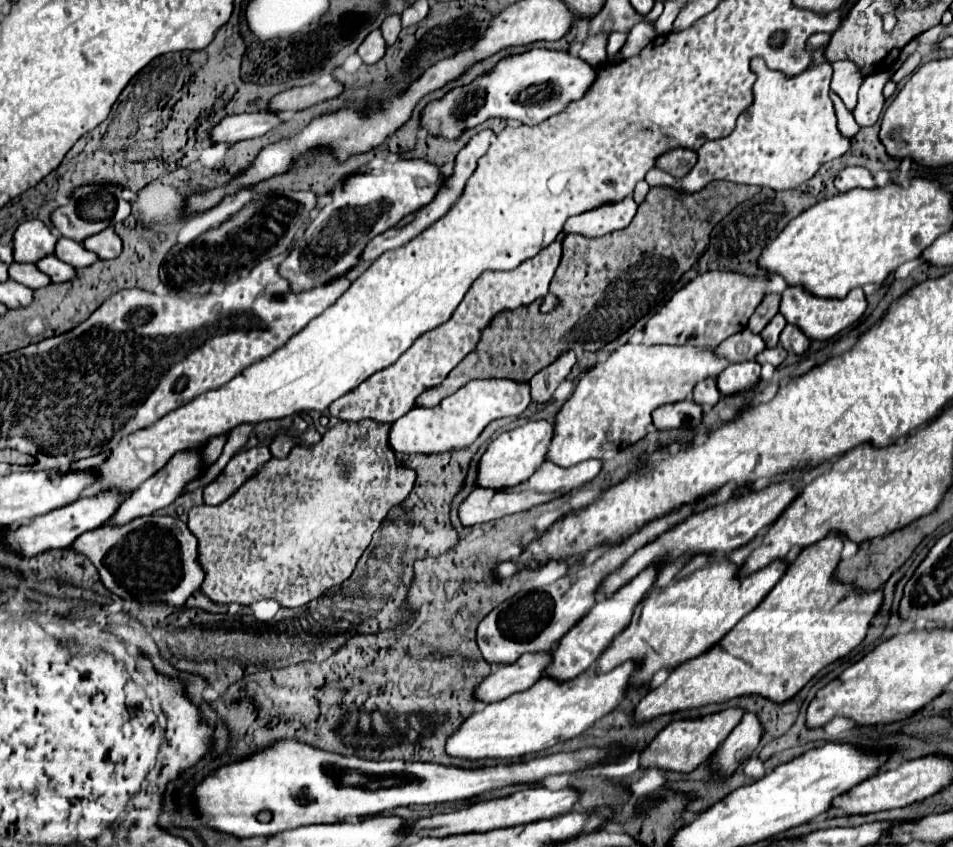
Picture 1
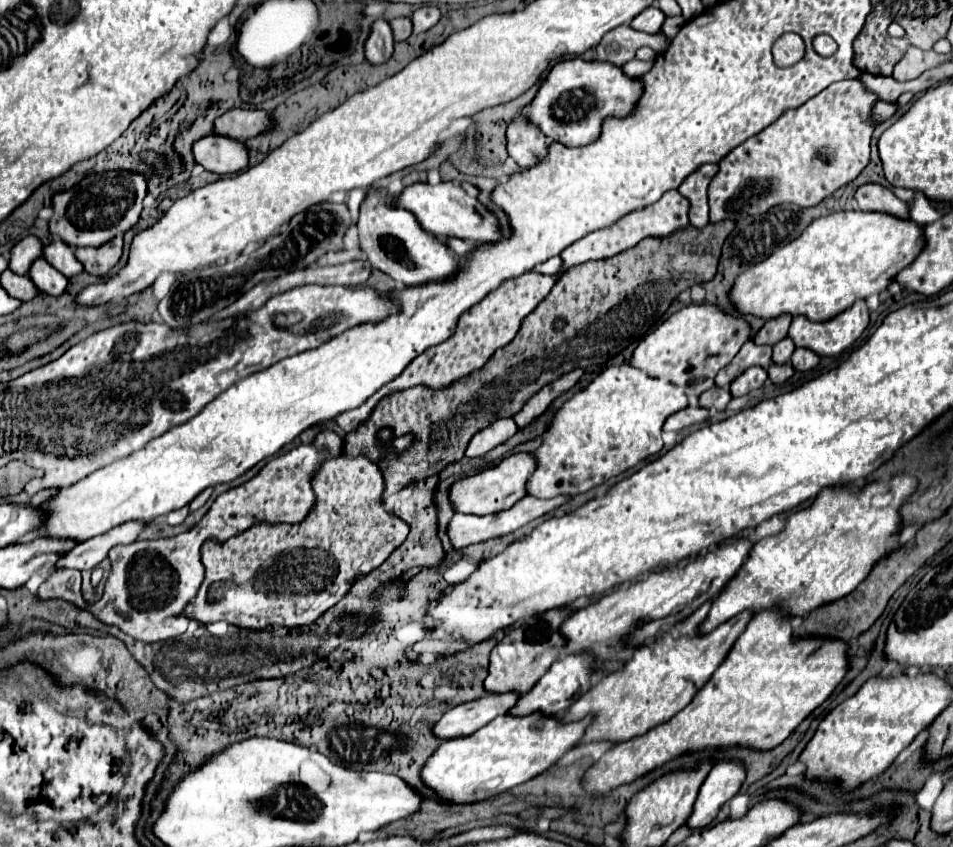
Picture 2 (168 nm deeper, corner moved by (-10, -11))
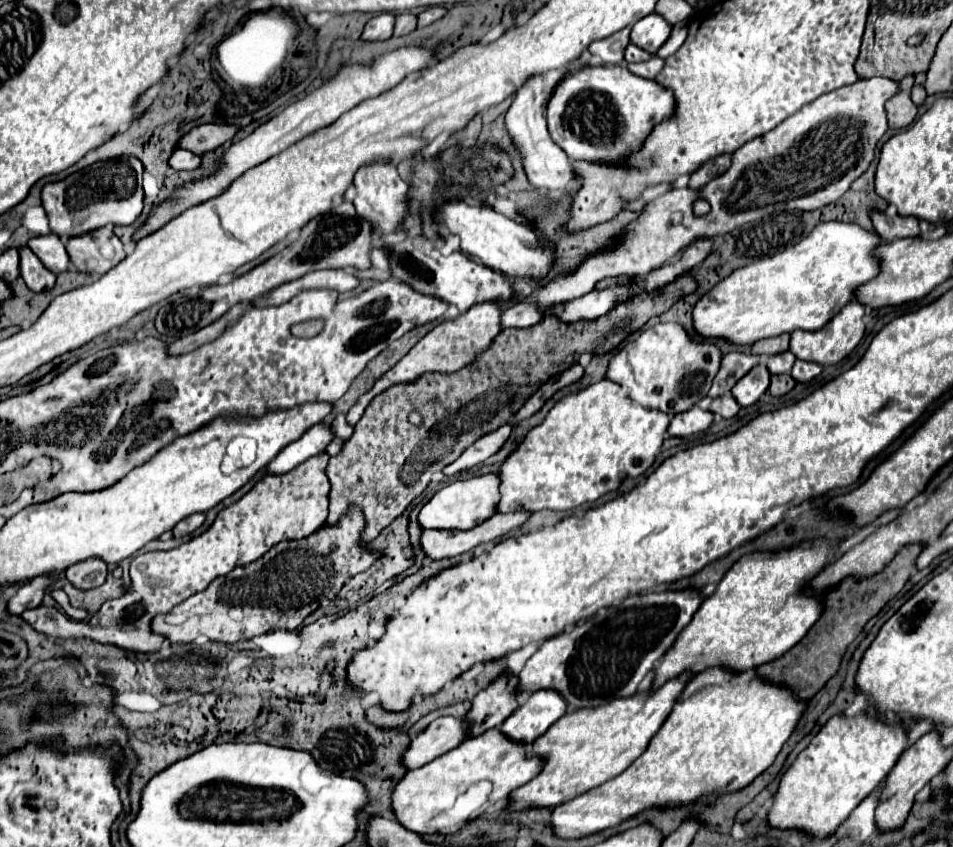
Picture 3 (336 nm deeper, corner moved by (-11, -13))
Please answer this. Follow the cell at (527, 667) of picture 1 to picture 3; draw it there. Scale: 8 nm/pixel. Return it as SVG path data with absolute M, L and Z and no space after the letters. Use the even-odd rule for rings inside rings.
M438 717L432 721L424 733L412 739L408 753L404 755L404 765L408 769L418 769L432 759L440 757L444 751L458 747L468 737L470 721L456 717Z

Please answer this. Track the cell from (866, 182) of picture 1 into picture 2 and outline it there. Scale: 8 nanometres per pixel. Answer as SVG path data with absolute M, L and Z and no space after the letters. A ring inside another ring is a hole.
M875 183L861 185L855 193L855 199L859 203L861 211L877 211L877 213L887 213L895 215L899 219L909 217L909 205L897 199L889 189L879 187Z

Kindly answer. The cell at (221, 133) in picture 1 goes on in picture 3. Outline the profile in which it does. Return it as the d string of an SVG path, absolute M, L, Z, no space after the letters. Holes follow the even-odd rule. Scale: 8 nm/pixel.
M176 149L170 157L170 167L176 171L180 171L180 169L192 171L192 169L198 169L200 163L202 163L202 157L198 157L196 153L192 153L188 149Z

